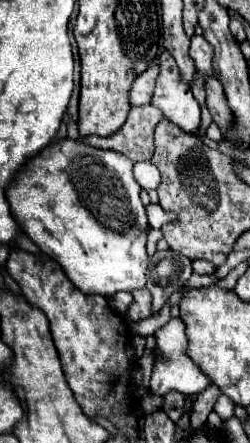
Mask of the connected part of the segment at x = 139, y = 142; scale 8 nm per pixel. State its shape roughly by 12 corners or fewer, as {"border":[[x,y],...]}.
{"border":[[133,107],[123,127],[87,135],[81,143],[111,149],[133,163],[153,155],[153,129],[161,111]]}

